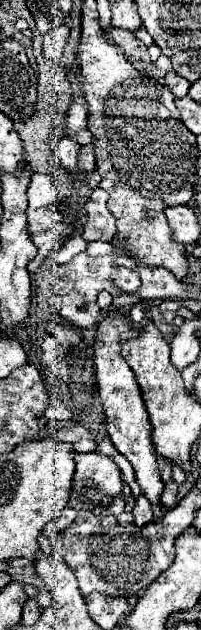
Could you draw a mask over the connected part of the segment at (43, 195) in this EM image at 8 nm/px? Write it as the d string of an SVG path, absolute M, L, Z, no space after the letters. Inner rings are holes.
M31 174L31 182L27 188L29 208L37 210L57 202L57 188L49 174Z

